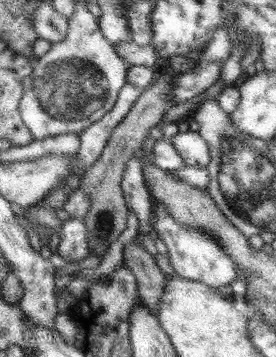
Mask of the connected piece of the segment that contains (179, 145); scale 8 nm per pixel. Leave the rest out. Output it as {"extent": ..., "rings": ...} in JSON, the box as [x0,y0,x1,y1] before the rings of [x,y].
{"extent":[171,132,211,168],"rings":[[[197,132],[177,133],[171,140],[176,153],[186,165],[202,166],[204,168],[210,163],[211,157],[208,146]]]}

